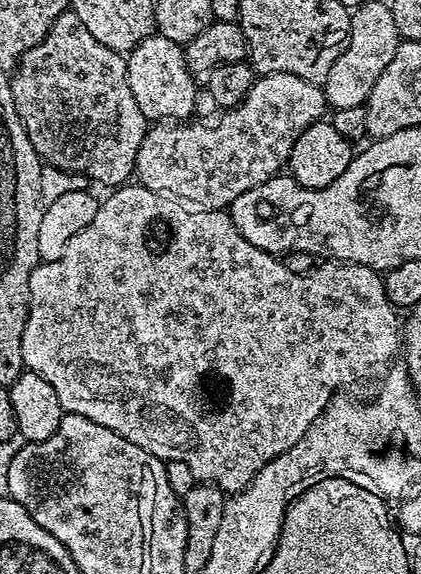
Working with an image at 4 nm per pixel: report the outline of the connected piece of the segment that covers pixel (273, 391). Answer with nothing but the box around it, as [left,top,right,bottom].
[21,185,401,493]

